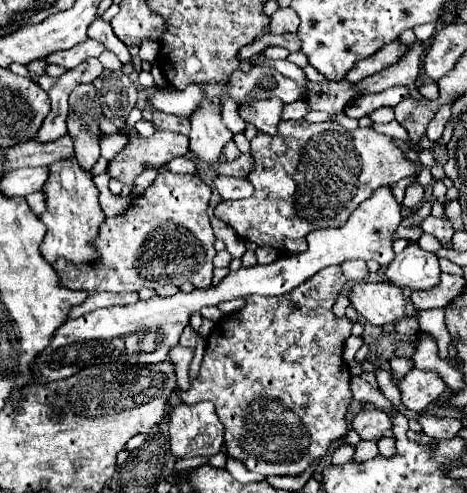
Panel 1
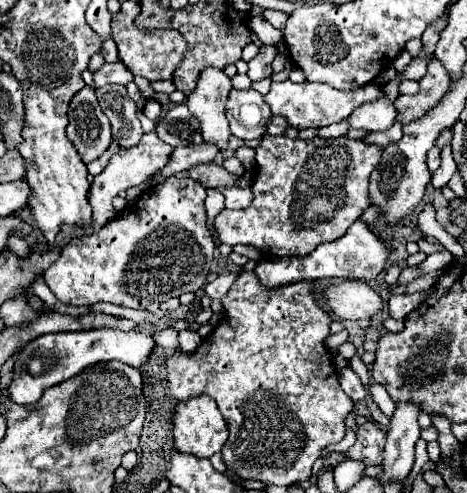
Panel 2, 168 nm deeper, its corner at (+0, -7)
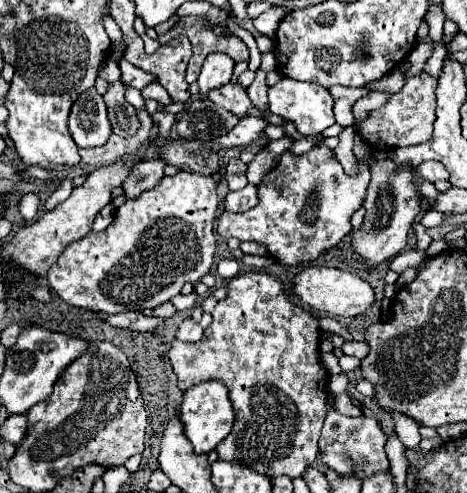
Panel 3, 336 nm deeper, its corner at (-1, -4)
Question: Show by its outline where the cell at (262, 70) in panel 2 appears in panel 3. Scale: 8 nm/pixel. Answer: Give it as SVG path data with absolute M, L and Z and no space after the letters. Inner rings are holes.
M257 71L255 73L255 79L253 79L253 83L247 87L247 93L249 93L249 97L251 97L251 101L253 101L253 105L257 107L257 109L263 109L263 111L267 111L269 109L269 105L267 105L267 81L265 81L265 71Z

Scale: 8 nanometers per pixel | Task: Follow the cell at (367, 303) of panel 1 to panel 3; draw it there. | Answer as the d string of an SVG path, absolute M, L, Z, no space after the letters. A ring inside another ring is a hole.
M307 267L301 271L295 279L295 295L303 299L313 311L319 313L329 313L329 315L341 315L341 317L359 317L363 315L371 303L373 303L373 289L367 281L359 279L359 275L343 271L343 269L333 269L333 267Z

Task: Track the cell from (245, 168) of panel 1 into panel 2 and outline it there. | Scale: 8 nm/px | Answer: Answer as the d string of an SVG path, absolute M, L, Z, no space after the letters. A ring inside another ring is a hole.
M204 162L204 164L196 164L188 170L188 176L196 182L200 182L206 188L224 188L224 186L232 186L238 178L232 176L224 166L218 166L214 162Z

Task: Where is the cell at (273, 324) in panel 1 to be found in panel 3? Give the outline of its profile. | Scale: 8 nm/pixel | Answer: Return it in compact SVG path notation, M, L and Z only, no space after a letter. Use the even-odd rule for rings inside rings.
M239 273L227 283L227 297L217 303L213 309L213 323L205 329L205 337L197 343L185 343L175 339L169 349L169 361L179 379L179 389L187 391L201 381L221 381L235 409L235 423L225 441L215 449L219 459L251 465L261 475L267 477L301 477L307 467L319 455L317 441L321 437L321 427L327 417L329 407L335 407L337 413L359 417L361 409L351 407L349 395L331 395L327 387L329 373L319 363L319 341L321 341L321 325L319 319L307 309L295 305L279 277L267 273Z

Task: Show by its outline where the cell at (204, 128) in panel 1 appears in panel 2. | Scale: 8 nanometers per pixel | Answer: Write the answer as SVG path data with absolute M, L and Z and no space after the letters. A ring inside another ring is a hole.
M208 66L200 72L196 88L188 94L188 108L200 120L204 142L220 144L220 148L228 146L230 128L226 124L224 106L226 96L230 94L232 82L224 74L222 68Z

